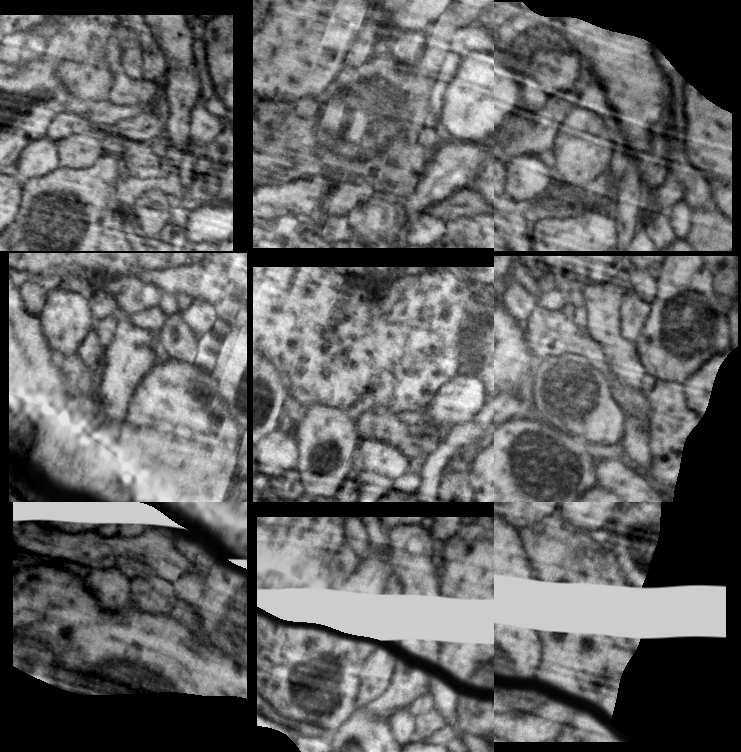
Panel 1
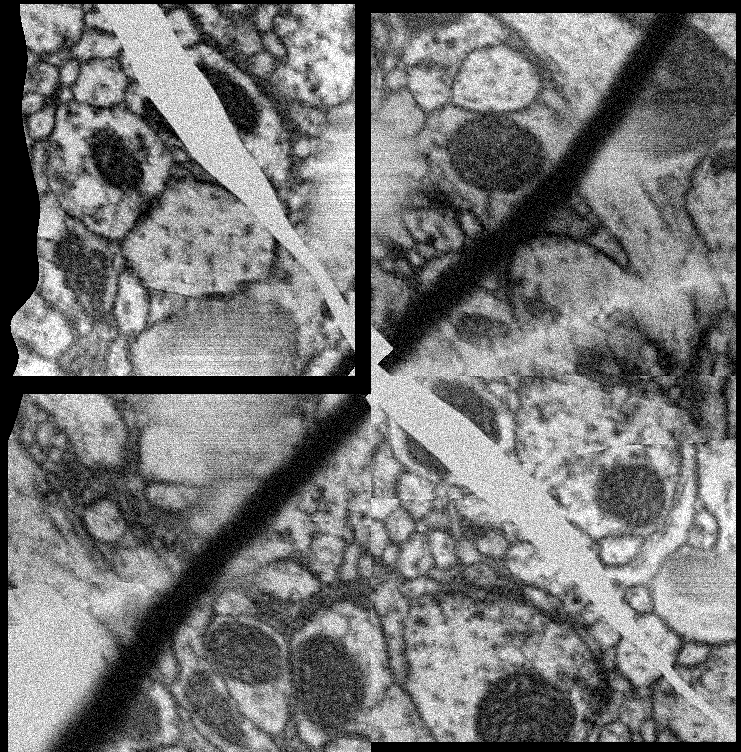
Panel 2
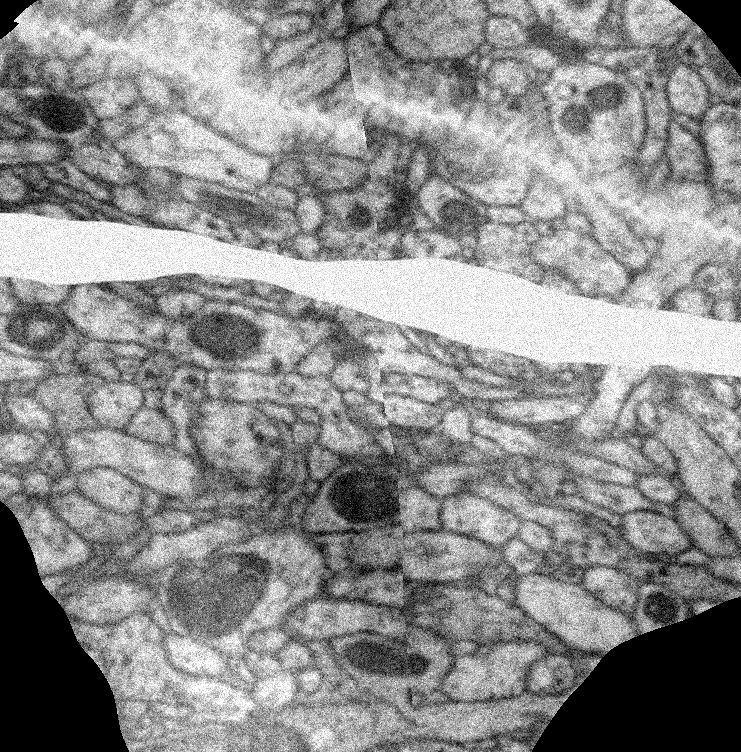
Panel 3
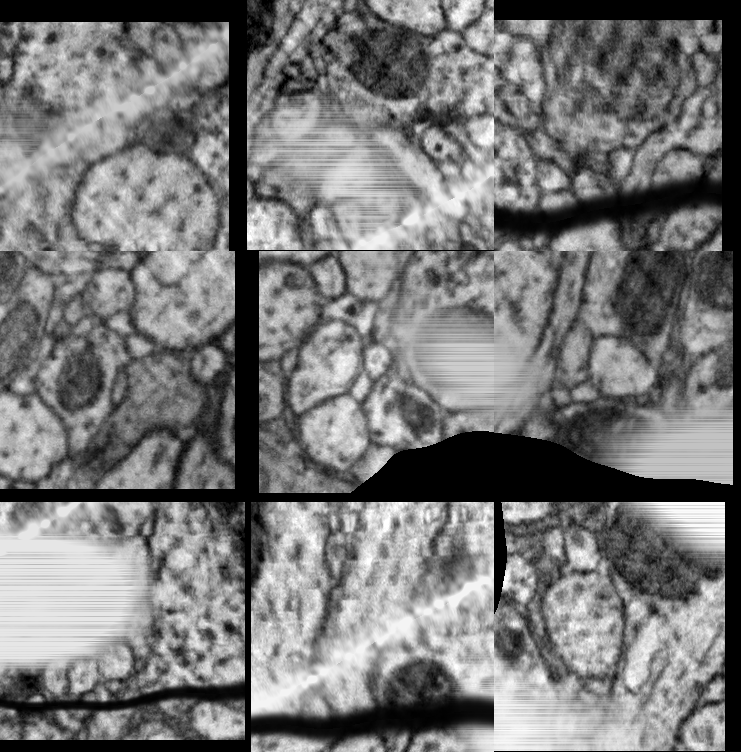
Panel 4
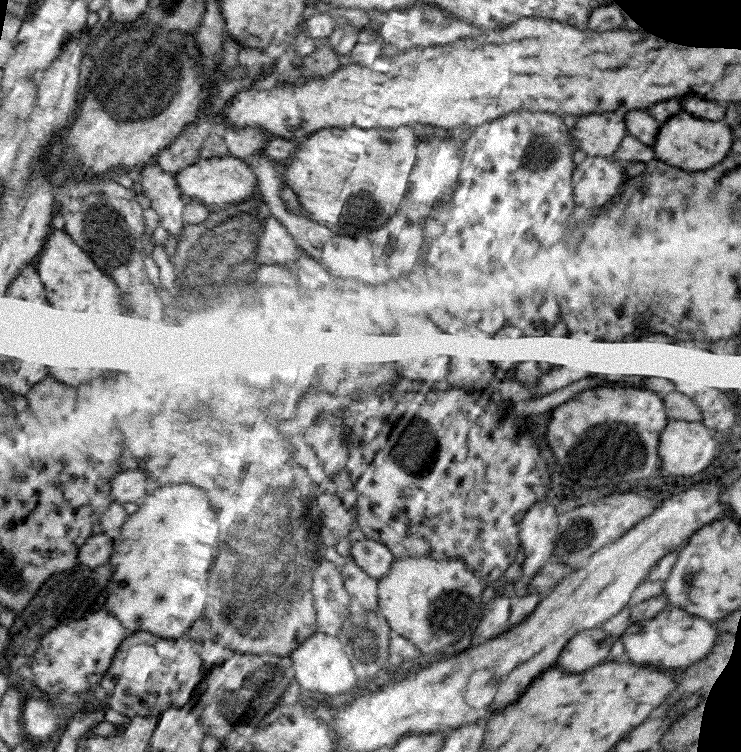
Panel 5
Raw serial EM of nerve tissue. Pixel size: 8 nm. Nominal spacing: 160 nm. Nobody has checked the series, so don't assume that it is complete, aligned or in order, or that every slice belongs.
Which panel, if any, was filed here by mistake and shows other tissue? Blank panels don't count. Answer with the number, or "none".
3

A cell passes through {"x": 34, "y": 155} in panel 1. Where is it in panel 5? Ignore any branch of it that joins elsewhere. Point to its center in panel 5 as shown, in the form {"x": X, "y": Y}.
{"x": 19, "y": 364}

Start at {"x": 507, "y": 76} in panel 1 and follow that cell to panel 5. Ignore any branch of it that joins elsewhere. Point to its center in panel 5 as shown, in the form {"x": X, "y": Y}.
{"x": 321, "y": 666}

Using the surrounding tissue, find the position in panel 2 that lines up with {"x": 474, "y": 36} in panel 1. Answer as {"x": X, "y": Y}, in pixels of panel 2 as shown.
{"x": 120, "y": 405}

